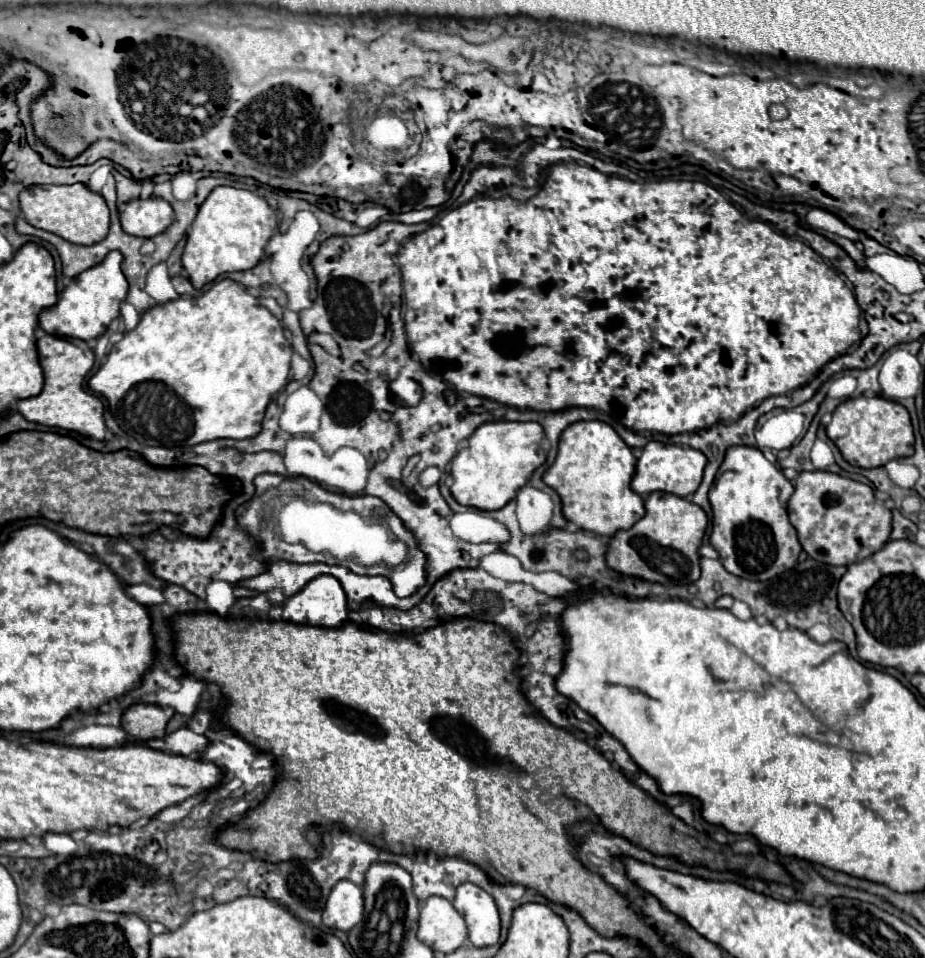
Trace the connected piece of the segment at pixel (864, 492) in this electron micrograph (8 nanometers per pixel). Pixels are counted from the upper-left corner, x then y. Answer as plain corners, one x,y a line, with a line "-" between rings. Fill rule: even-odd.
825,470
799,474
787,512
803,550
817,562
831,566
849,566
869,558
891,534
891,510
875,496
871,486

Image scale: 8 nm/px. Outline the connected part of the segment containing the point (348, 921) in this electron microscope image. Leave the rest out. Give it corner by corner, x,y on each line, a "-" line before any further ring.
339,880
323,908
323,924
349,932
363,916
363,892
351,880

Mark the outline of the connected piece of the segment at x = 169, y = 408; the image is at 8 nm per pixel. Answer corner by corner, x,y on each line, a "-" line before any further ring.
225,278
225,280
215,282
199,298
191,298
191,296
183,298
183,296
179,296
175,300
169,300
165,304
155,304
149,310
145,310
141,320
139,320
139,324
137,324
137,328
123,334
123,340
117,342
111,348
111,352
107,354
107,362
89,378
87,386
107,400
109,412
113,414
117,424
131,438
135,438
137,442
141,442
145,446
187,448
187,446
195,446
195,444
201,444
201,442
207,442
207,440
217,440
217,438
251,438
251,436
257,436
261,432
261,422
263,422
267,404
287,384
291,354
293,354
293,348
291,348
291,344
287,342
287,338
283,334
281,322
265,306
261,306
259,300
255,296
251,296
245,286

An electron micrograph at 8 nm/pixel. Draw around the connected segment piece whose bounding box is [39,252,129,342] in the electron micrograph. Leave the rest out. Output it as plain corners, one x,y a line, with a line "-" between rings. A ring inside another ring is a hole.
109,252
105,260
79,276
71,280
71,284
61,292
57,304
51,308
45,308
39,314
39,326
47,334
63,336
63,338
79,338
79,340
93,340
99,338
111,320
119,316
119,306
125,300
129,290
129,284
121,272
121,254
119,252

